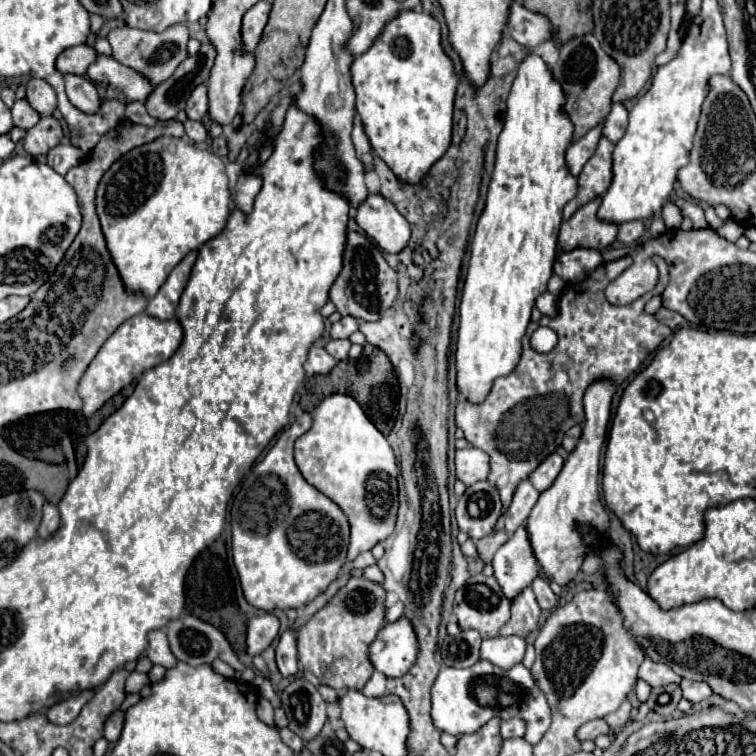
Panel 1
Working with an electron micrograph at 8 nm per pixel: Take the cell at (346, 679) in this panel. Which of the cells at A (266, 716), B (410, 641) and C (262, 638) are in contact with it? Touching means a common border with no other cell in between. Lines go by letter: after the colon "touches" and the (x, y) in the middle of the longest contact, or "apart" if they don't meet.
A: apart
B: touches (370, 645)
C: apart

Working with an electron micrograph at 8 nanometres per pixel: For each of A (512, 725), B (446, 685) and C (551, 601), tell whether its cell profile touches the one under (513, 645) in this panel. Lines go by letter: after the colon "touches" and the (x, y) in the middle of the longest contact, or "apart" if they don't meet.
A: apart
B: touches (500, 666)
C: apart

